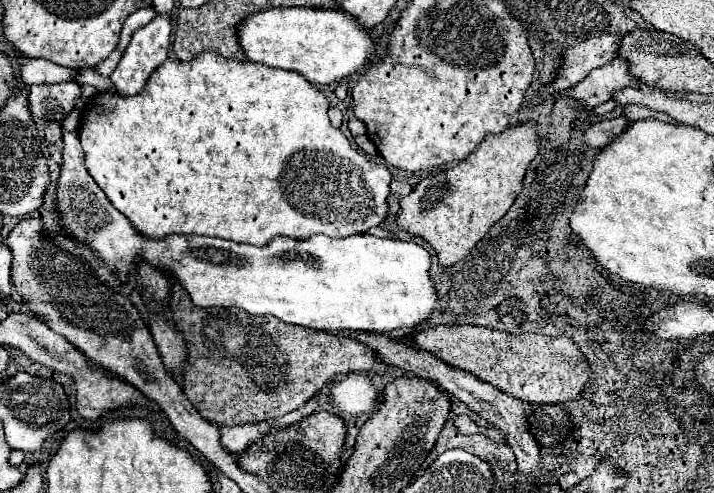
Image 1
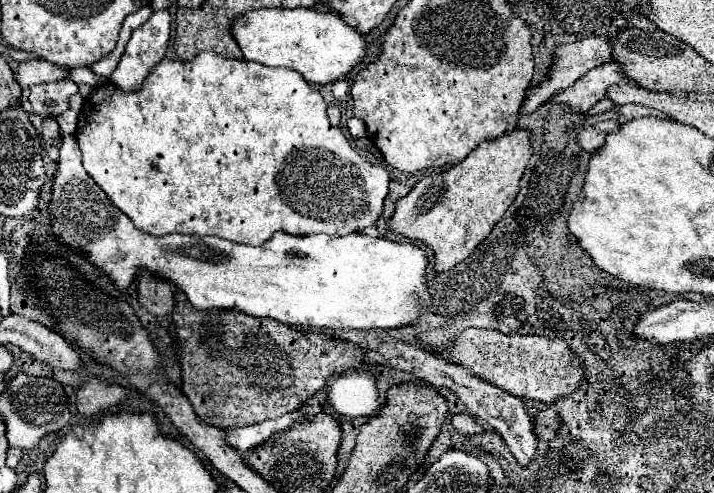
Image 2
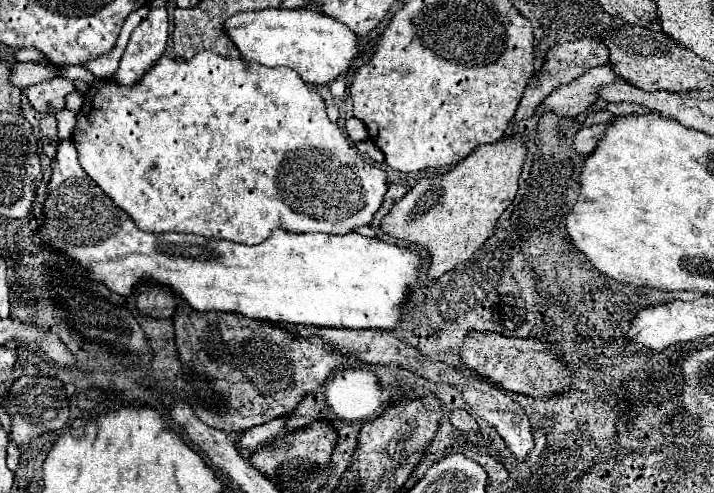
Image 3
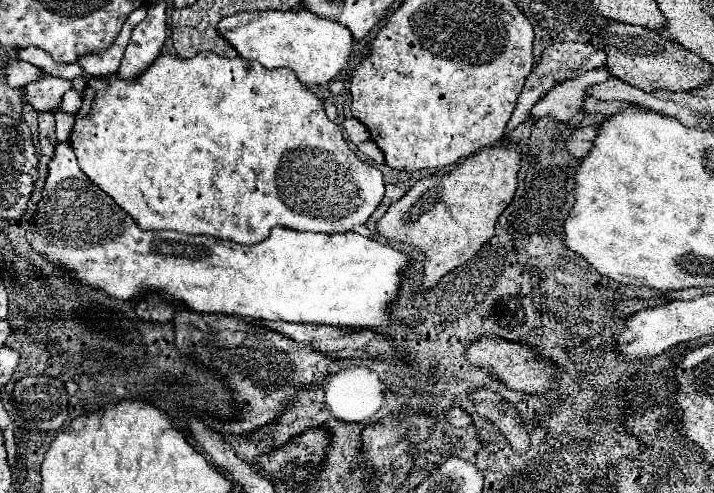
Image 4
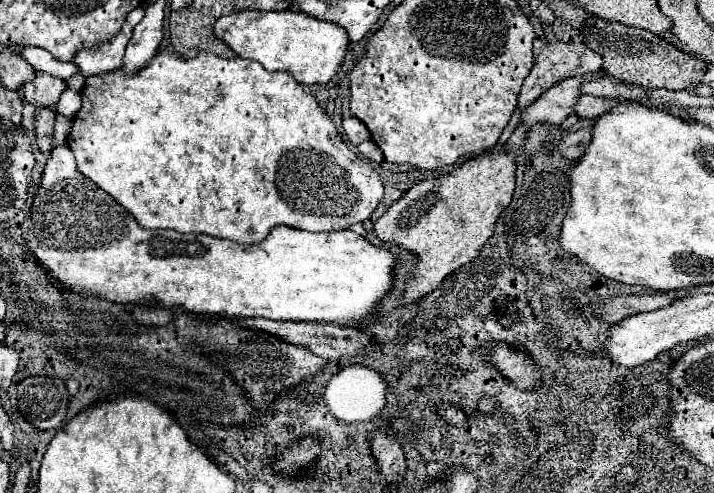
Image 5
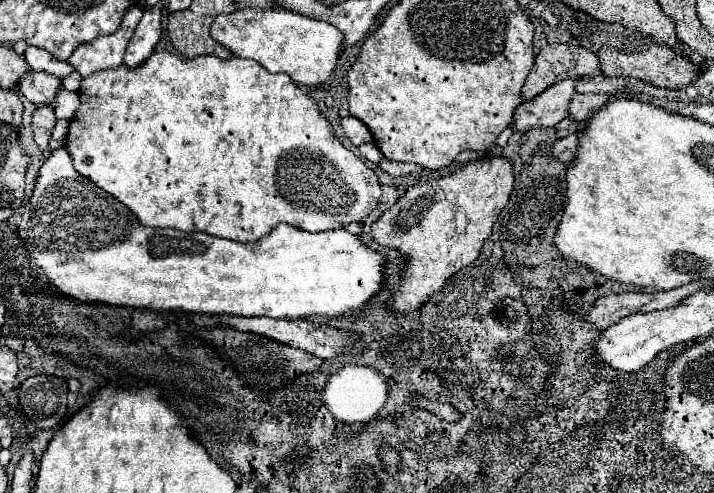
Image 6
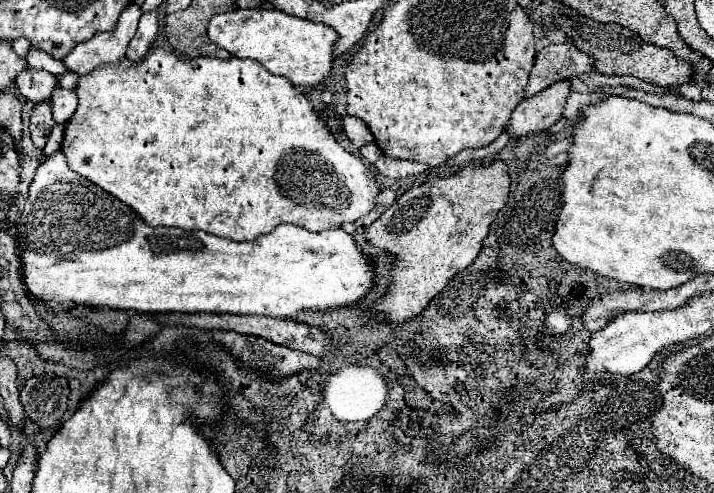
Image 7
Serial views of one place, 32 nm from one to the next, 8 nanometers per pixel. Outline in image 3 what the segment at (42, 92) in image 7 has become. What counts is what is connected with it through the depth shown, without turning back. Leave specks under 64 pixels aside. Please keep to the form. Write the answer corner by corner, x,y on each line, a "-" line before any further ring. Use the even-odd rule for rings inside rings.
52,78
44,80
40,84
28,86
28,100
32,108
40,114
56,114
64,110
64,98
66,94
74,92
74,84
66,78

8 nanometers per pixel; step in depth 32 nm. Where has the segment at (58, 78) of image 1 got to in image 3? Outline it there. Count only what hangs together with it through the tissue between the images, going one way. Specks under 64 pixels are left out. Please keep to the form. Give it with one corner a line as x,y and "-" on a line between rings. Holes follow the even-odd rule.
16,62
10,68
10,80
14,86
18,86
20,90
24,90
30,84
38,84
50,78
56,78
58,74
44,64
34,64
34,62

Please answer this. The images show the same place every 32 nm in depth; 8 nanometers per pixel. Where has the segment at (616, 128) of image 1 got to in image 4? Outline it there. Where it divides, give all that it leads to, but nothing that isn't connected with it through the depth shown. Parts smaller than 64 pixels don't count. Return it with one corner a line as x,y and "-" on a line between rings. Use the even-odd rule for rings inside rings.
598,126
578,128
578,130
566,140
566,150
568,150
574,158
580,158
580,156
588,154
588,150
592,148
592,142
594,142
594,138
596,138
596,128
598,128

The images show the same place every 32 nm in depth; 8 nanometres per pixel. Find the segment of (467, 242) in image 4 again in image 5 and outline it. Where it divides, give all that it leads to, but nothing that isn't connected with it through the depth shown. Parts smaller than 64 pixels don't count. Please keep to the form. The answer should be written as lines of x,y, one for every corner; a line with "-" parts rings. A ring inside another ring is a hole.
486,150
480,156
466,160
448,176
414,184
374,222
374,234
382,242
398,244
418,258
414,276
408,280
402,296
402,306
422,300
428,292
438,288
446,276
478,256
484,242
492,236
500,212
510,204
514,186
514,154
494,154
494,150

